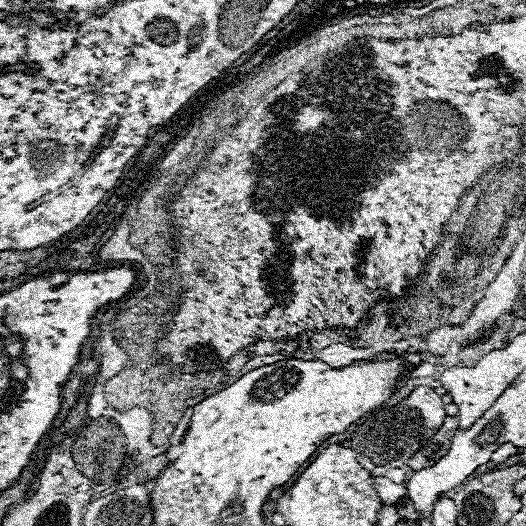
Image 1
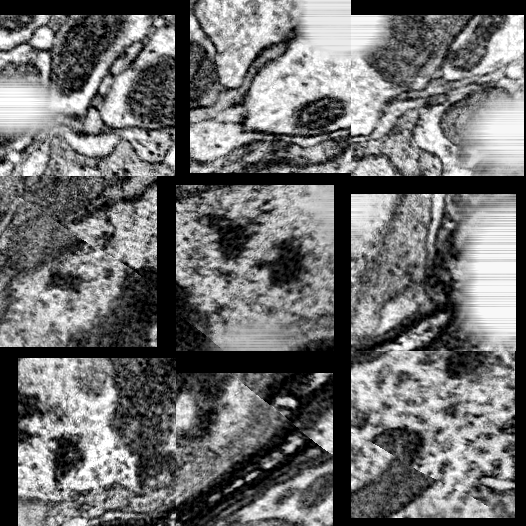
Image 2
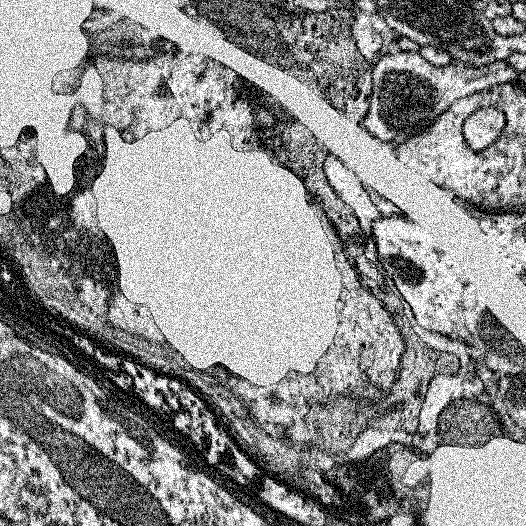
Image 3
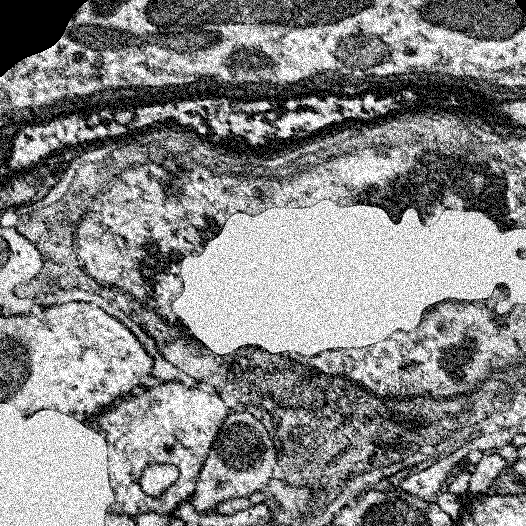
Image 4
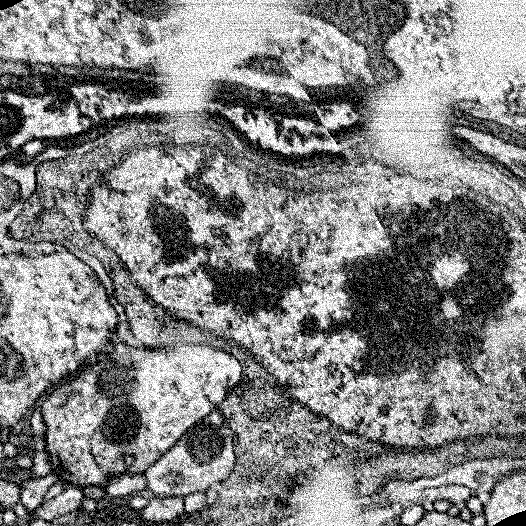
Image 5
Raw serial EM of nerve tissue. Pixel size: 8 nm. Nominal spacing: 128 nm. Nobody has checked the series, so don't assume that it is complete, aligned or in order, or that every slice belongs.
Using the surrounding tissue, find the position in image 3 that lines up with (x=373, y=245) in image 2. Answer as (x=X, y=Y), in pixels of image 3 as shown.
(x=328, y=370)

